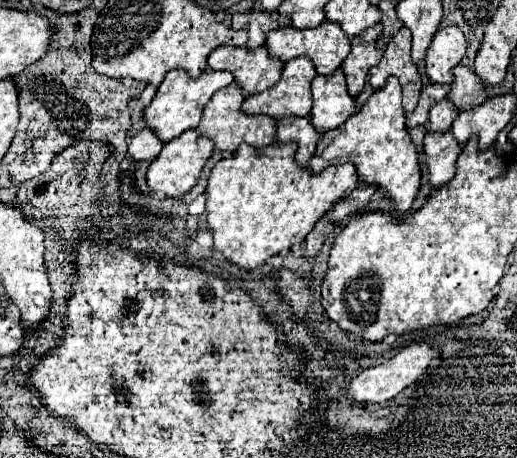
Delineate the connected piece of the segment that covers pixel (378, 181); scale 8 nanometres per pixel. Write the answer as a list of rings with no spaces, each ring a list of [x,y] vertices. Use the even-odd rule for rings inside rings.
[[[388,78],[386,86],[378,92],[374,92],[366,104],[350,116],[340,128],[330,130],[328,134],[322,134],[318,148],[308,164],[312,174],[320,174],[332,164],[344,164],[350,162],[356,166],[358,178],[364,184],[374,184],[384,190],[384,194],[390,198],[390,202],[396,206],[396,214],[404,216],[420,188],[420,164],[416,146],[412,144],[408,132],[406,132],[406,118],[402,110],[402,90],[398,84],[398,78]]]

